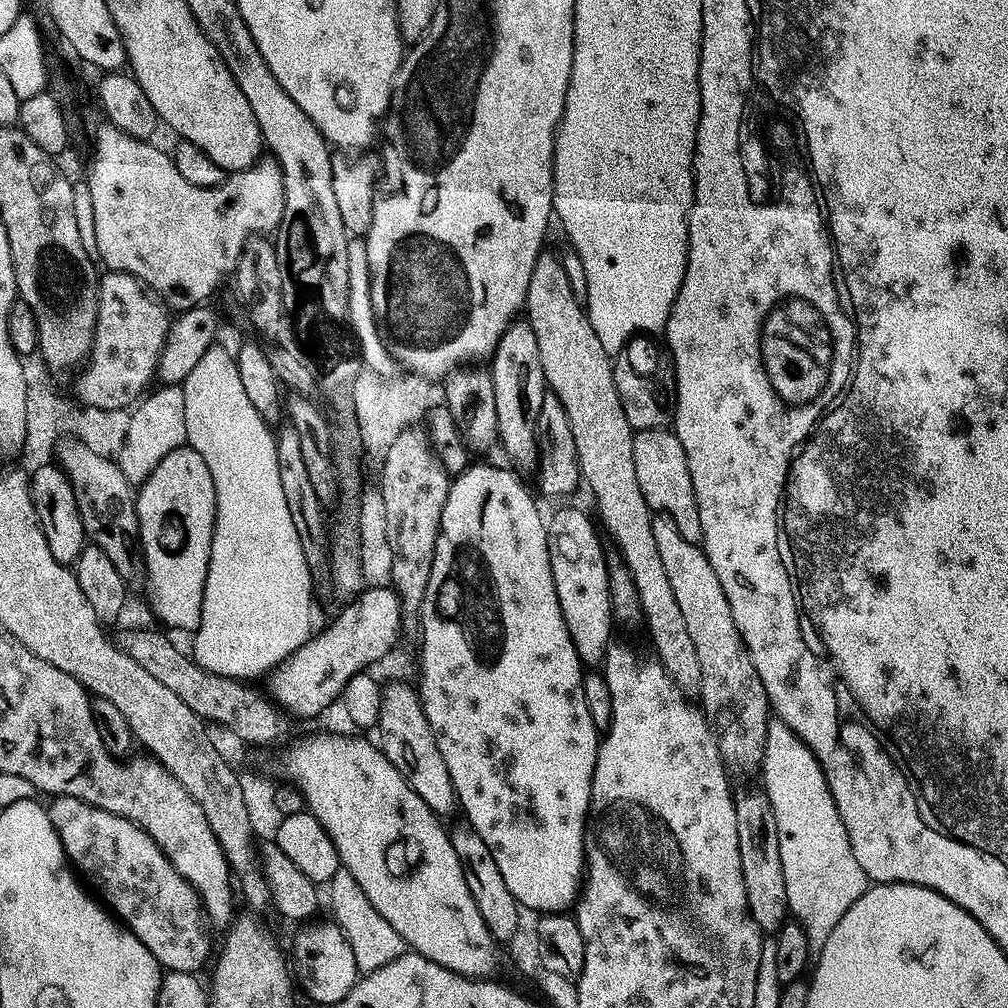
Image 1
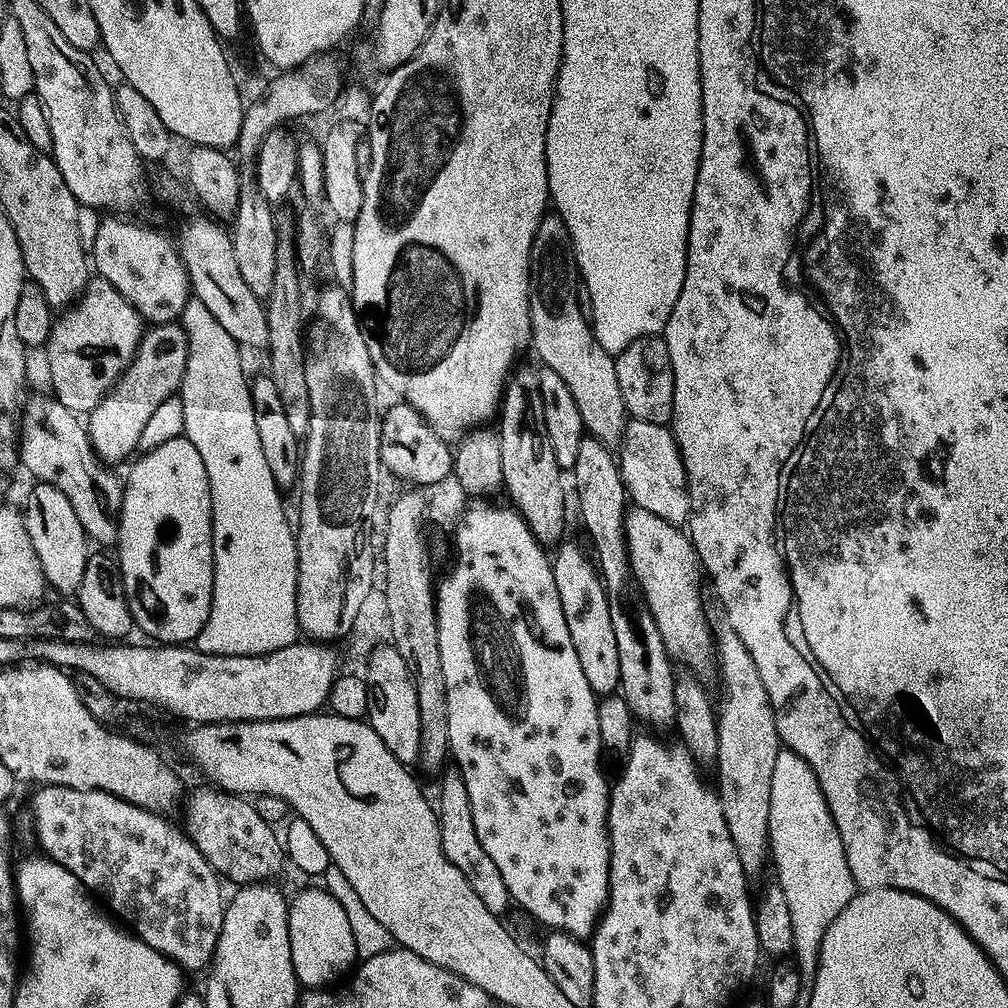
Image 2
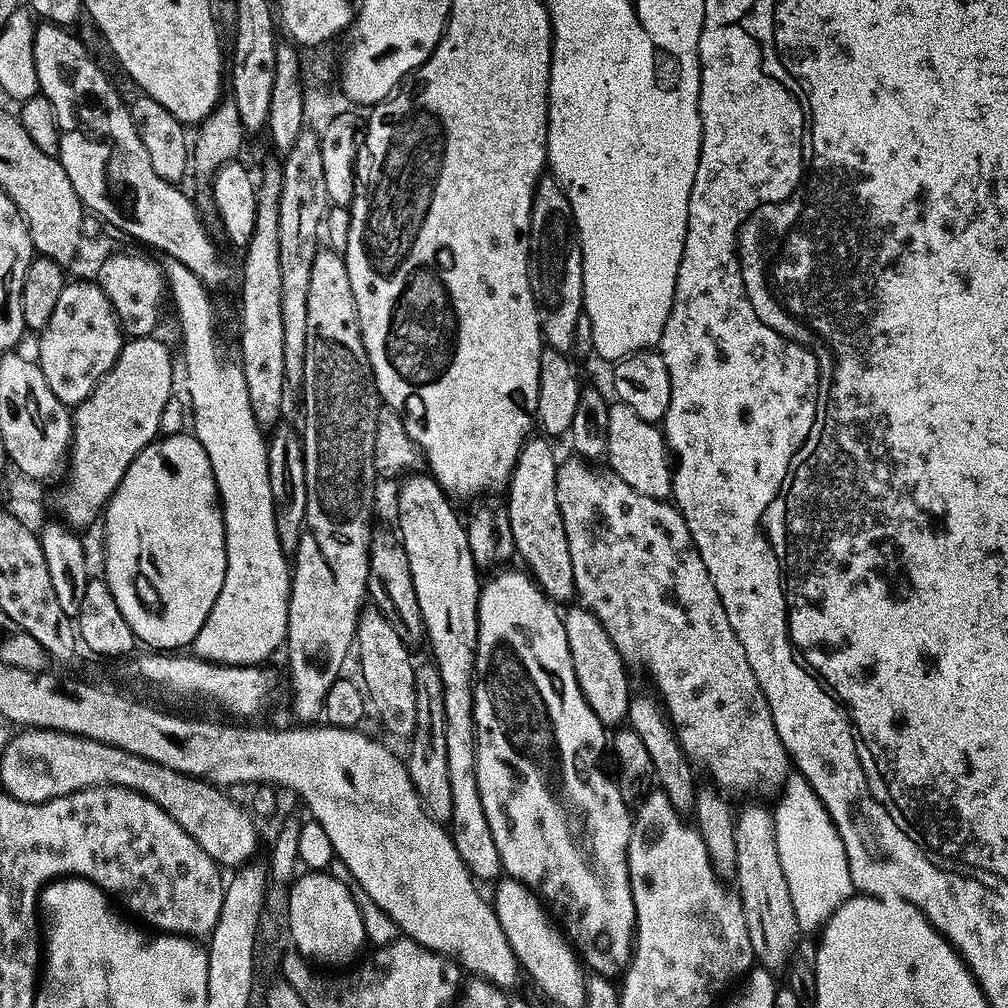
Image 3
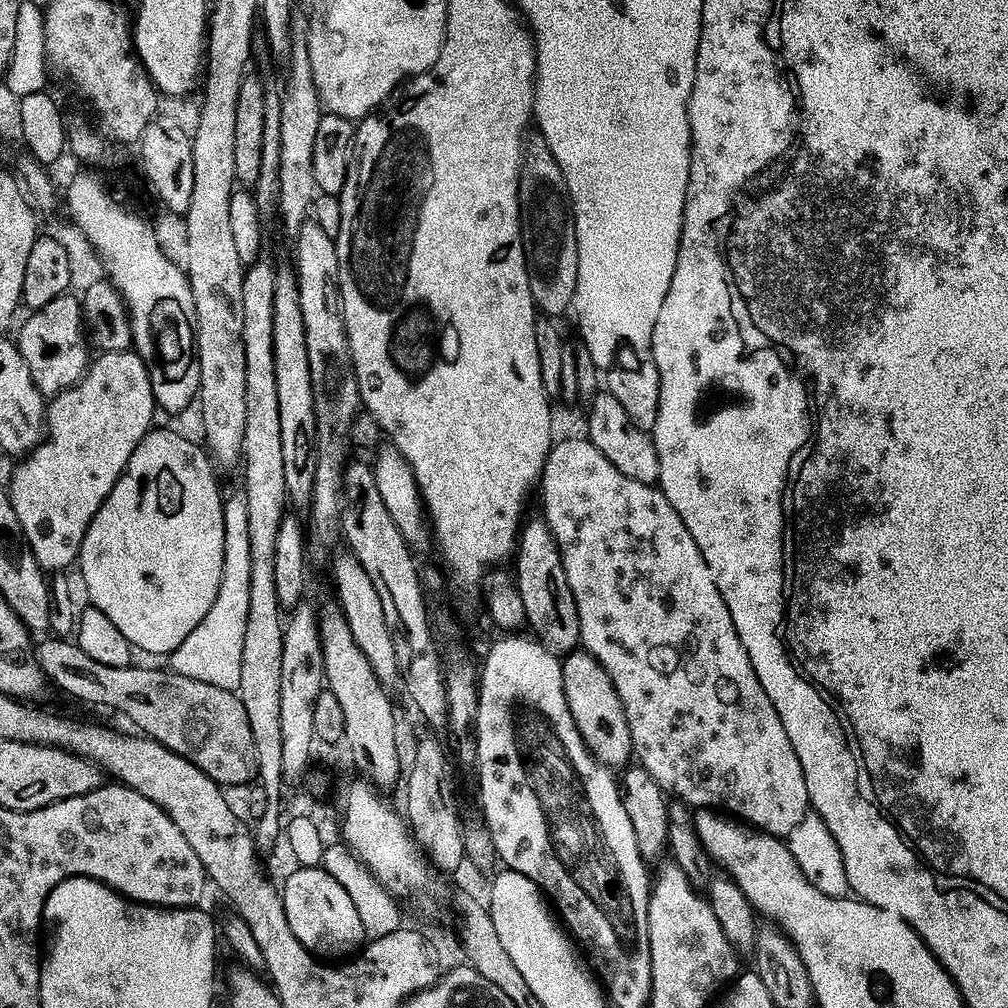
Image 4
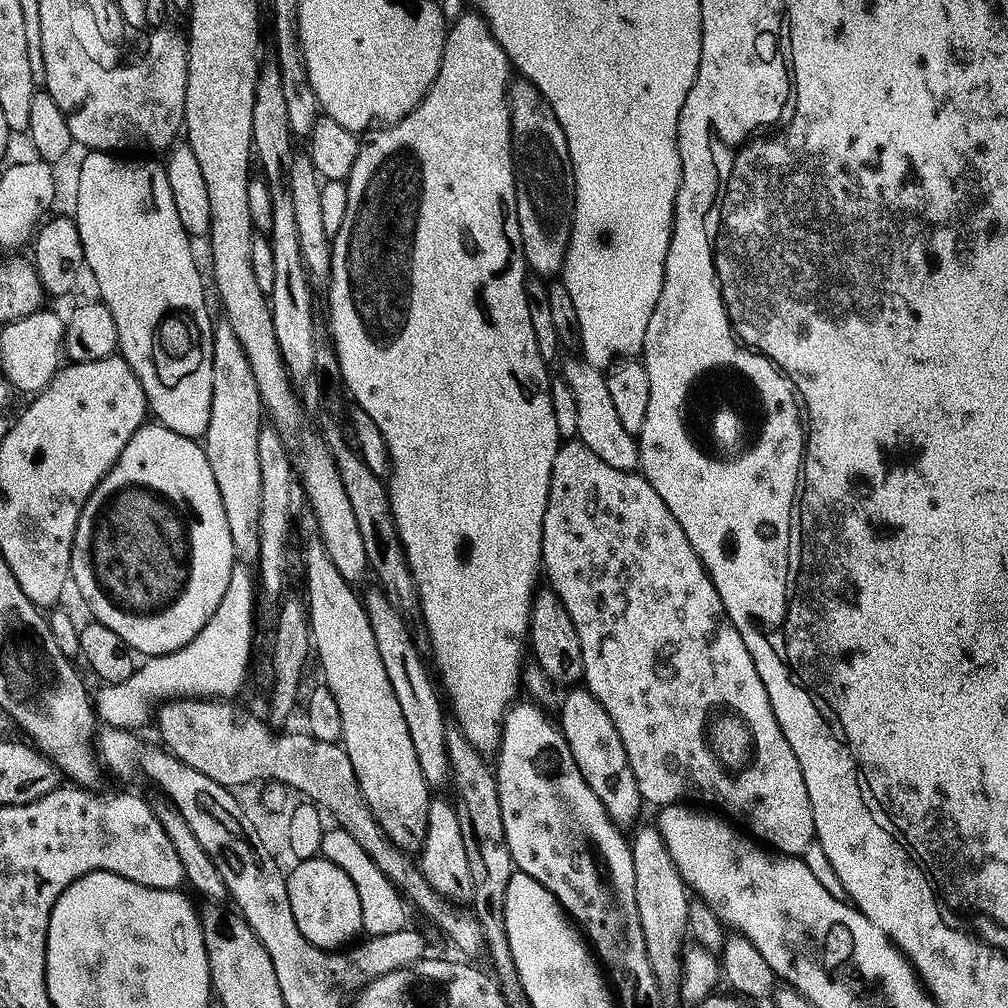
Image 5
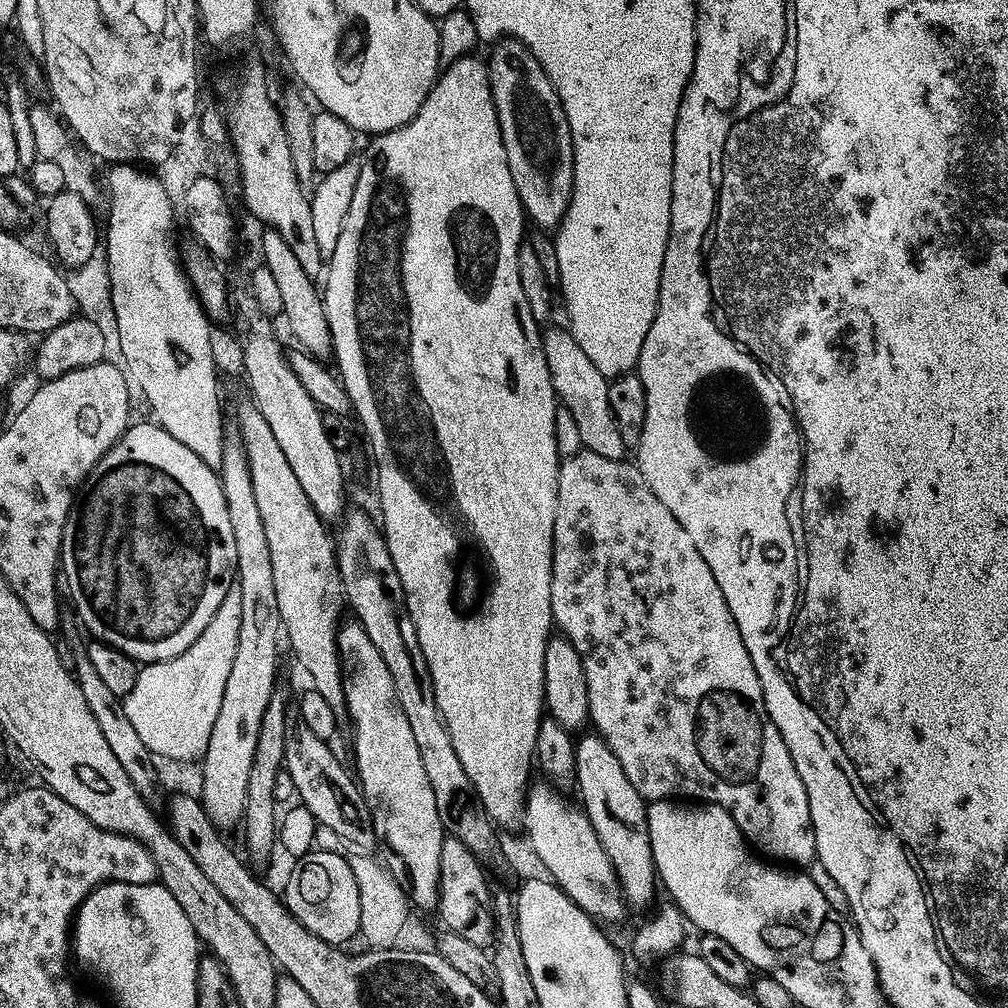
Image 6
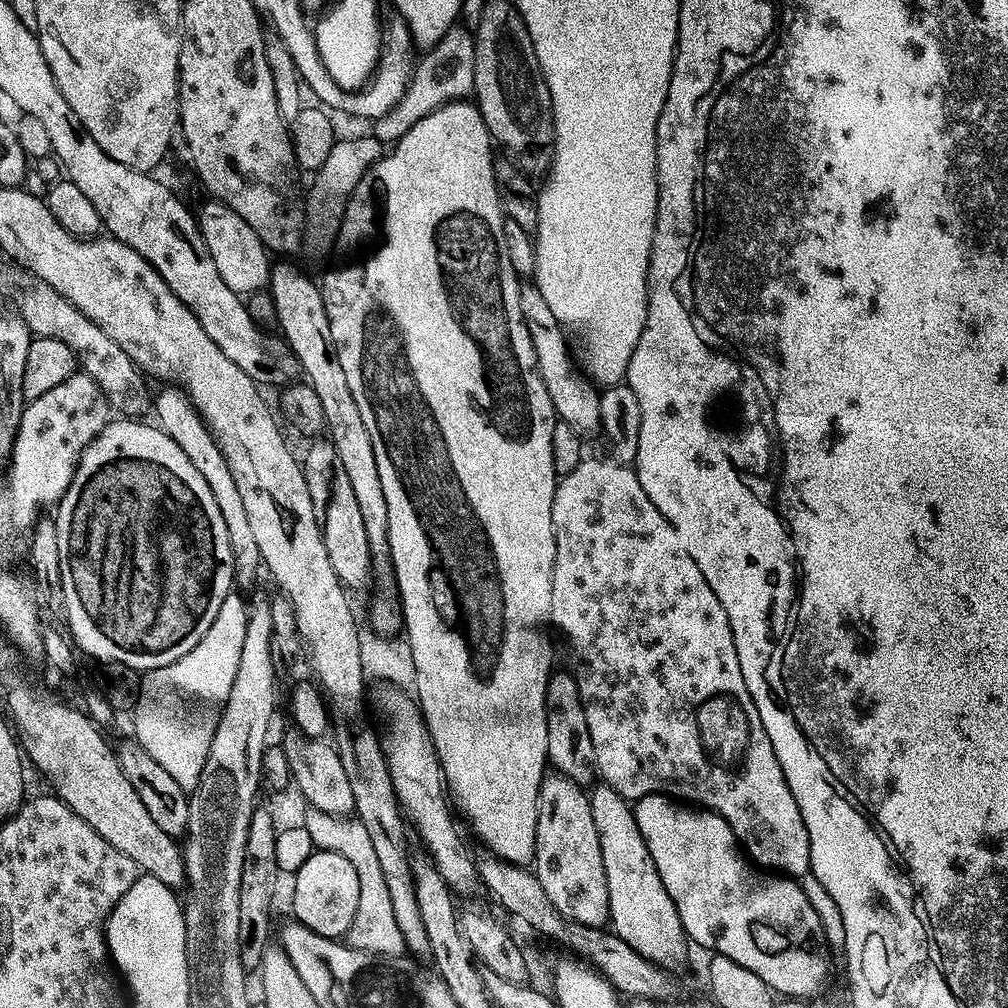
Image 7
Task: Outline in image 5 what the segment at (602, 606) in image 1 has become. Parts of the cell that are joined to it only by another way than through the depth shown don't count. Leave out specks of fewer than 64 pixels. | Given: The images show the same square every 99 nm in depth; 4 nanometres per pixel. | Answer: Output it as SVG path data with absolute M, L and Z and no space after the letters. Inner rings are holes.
M576 686L565 691L558 709L558 728L564 732L564 740L568 743L567 755L578 766L578 770L586 778L590 790L598 794L606 814L621 830L628 830L641 819L640 791L634 782L634 774L630 770L630 762L626 758L626 750L622 746L622 738L618 738L618 730L614 730L614 722L606 714L604 707L594 698L587 687Z

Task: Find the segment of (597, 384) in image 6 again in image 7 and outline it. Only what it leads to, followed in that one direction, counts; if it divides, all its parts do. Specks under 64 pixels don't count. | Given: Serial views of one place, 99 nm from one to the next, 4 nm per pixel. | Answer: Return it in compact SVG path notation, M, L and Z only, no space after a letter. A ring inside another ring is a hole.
M524 282L520 285L520 305L524 311L524 320L528 323L530 338L536 351L536 365L542 382L550 394L559 420L566 422L581 438L588 438L591 432L600 432L600 392L597 385L572 361L572 352L568 349L569 337L565 329L554 318L554 310L546 306L546 298L536 289L535 283Z

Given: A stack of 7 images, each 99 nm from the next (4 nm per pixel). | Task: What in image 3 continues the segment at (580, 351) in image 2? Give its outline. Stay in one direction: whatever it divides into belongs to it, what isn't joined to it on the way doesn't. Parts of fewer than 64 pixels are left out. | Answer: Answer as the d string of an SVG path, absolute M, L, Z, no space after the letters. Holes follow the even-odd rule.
M551 174L540 177L532 195L528 277L540 319L540 334L544 337L545 345L565 354L571 353L576 343L574 330L584 310L582 250L574 210L566 198L564 187Z

